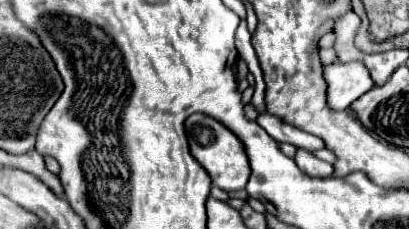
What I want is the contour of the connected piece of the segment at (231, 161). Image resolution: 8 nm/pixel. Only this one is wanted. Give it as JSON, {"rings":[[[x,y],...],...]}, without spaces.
{"rings":[[[195,113],[195,115],[187,117],[185,133],[187,133],[191,155],[209,173],[211,185],[215,185],[223,191],[241,191],[241,189],[245,189],[251,169],[249,169],[249,159],[245,155],[245,149],[243,149],[243,145],[237,137],[233,137],[215,119],[211,119],[207,115],[201,115],[201,113]]]}

